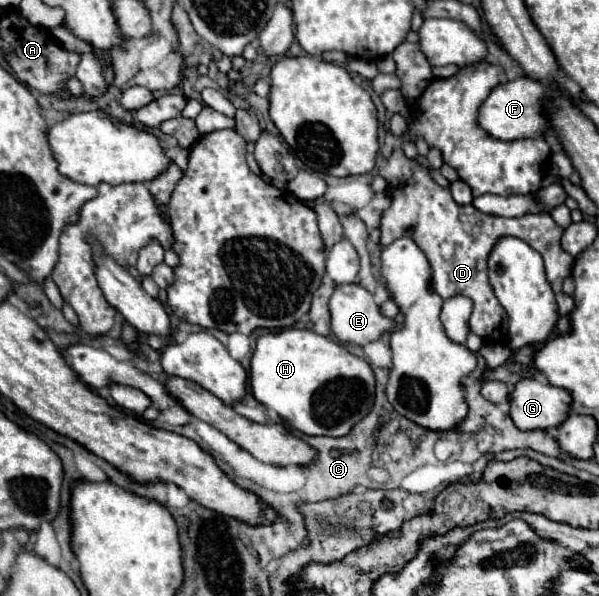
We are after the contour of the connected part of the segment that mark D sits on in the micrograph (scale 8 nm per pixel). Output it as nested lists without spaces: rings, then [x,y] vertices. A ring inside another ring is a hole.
[[[394,149],[386,165],[380,169],[380,175],[388,179],[390,185],[388,193],[392,197],[392,205],[382,213],[382,227],[380,227],[382,235],[372,253],[374,269],[380,271],[380,251],[388,247],[388,243],[408,235],[410,239],[414,239],[414,243],[424,251],[424,255],[430,261],[434,291],[442,299],[454,295],[466,295],[474,301],[470,329],[482,339],[494,339],[502,331],[506,319],[504,307],[498,303],[492,287],[488,285],[488,255],[502,237],[518,237],[524,239],[530,247],[534,247],[544,257],[552,289],[556,293],[562,291],[564,277],[572,273],[574,257],[562,249],[560,237],[564,229],[556,225],[556,221],[548,213],[526,213],[522,217],[496,217],[496,215],[482,215],[472,205],[460,207],[452,199],[450,191],[434,183],[428,171],[422,169],[414,159],[404,157],[402,149]],[[466,227],[470,227],[472,231],[468,231]],[[476,227],[478,233],[474,233]],[[530,227],[538,227],[542,231],[542,237],[538,241],[530,241],[528,237]]]

